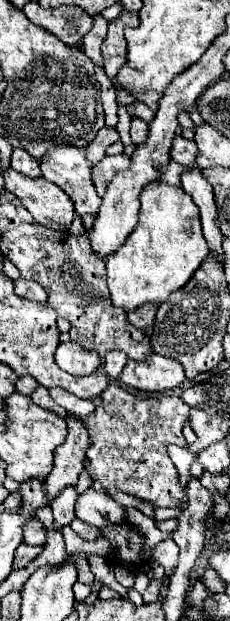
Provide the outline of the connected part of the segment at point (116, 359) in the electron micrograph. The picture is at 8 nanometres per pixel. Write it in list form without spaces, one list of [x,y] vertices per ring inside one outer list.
[[[110,351],[104,357],[104,371],[106,371],[106,375],[112,377],[112,379],[116,379],[122,373],[126,361],[128,361],[128,357],[122,351]]]

